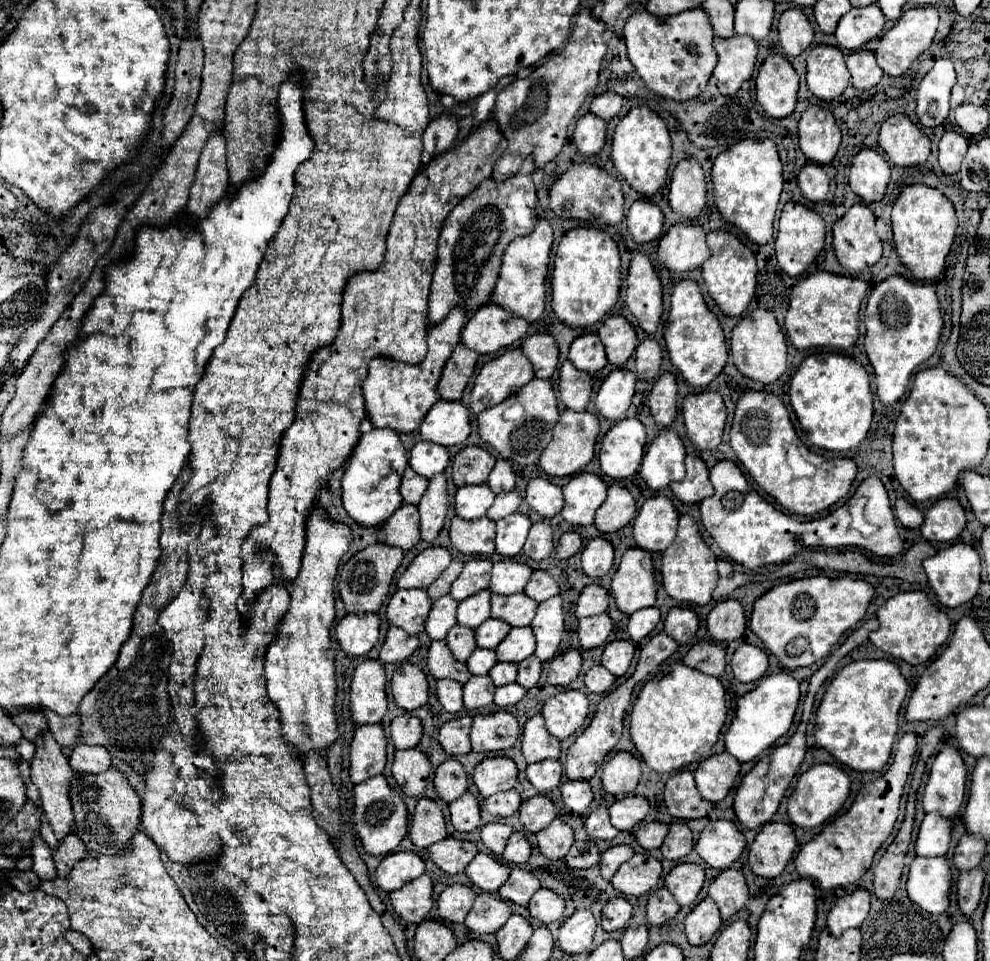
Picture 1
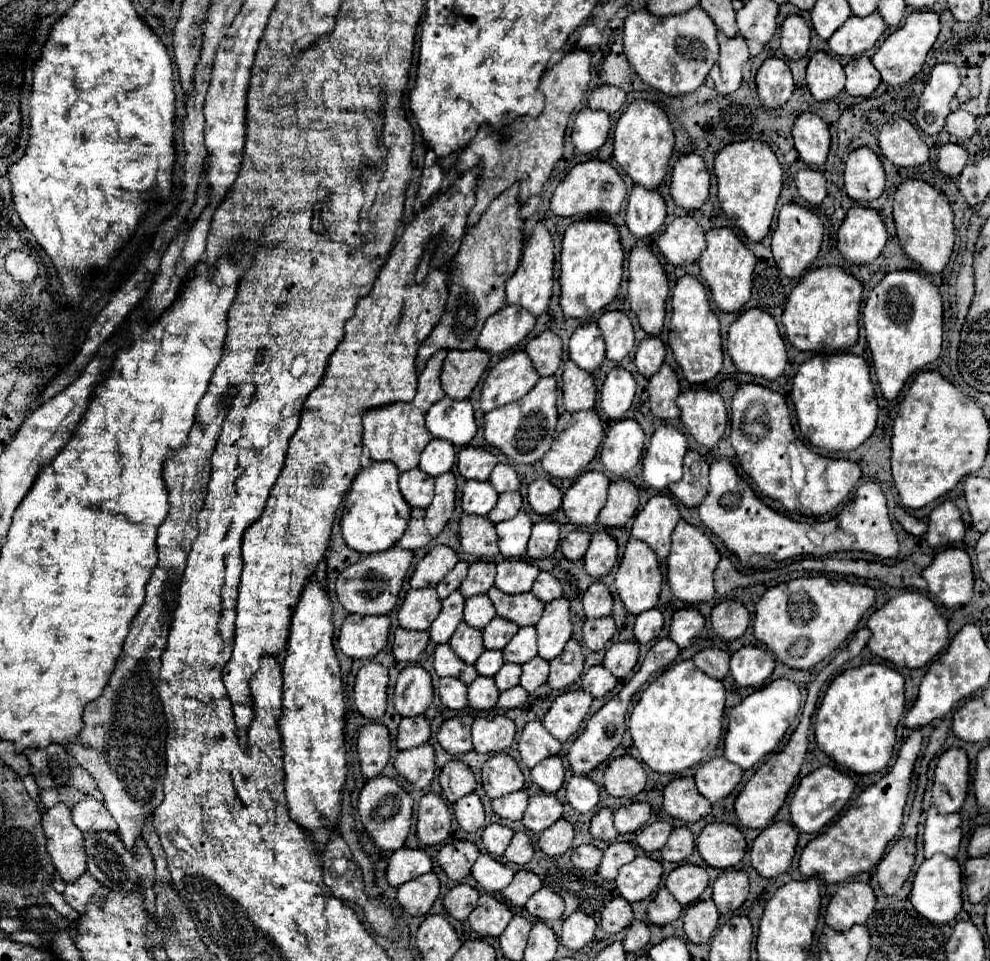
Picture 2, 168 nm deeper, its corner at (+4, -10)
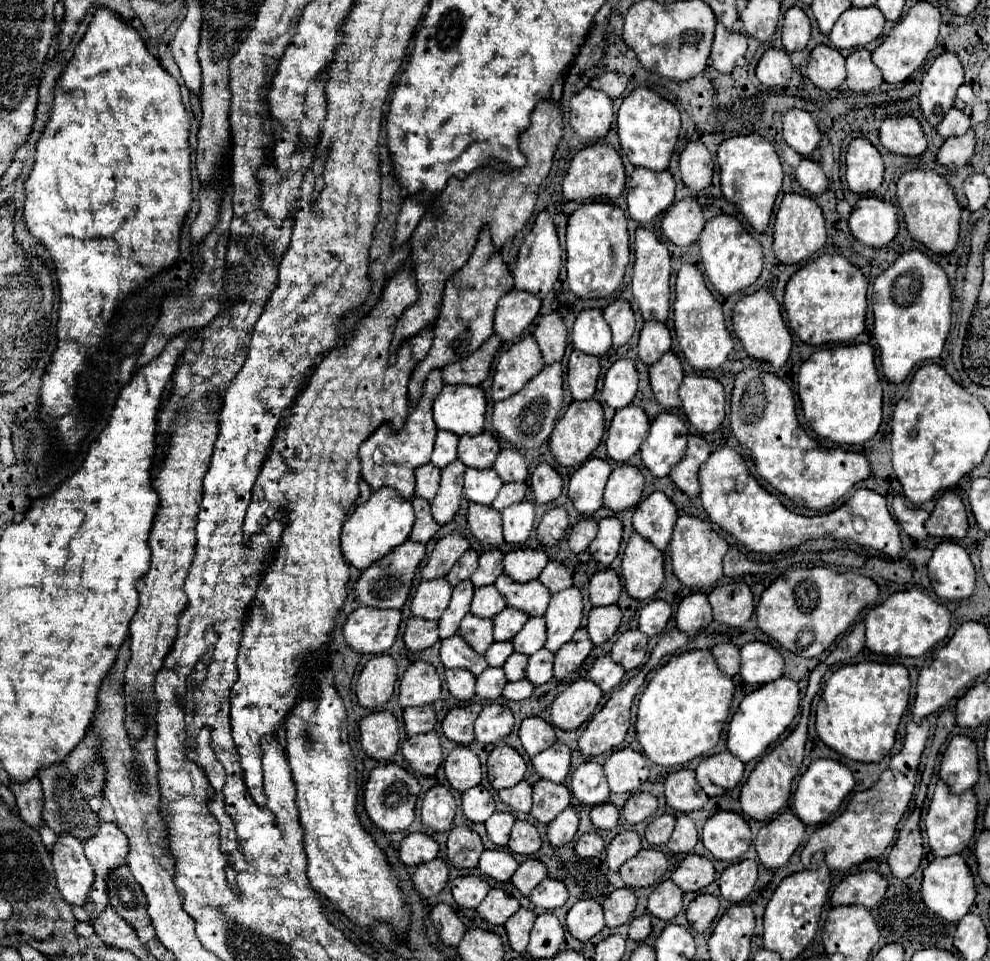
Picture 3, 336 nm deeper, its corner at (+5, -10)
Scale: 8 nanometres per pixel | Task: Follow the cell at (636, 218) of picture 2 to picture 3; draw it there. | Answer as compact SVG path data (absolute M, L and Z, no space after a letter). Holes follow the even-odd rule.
M636 167L628 183L628 213L640 225L650 223L674 201L676 181L668 171Z

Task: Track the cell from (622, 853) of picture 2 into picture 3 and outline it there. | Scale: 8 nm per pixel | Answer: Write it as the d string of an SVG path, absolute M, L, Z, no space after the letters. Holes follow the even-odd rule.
M620 831L606 849L606 863L612 871L618 871L628 859L632 859L642 849L642 837L636 831Z

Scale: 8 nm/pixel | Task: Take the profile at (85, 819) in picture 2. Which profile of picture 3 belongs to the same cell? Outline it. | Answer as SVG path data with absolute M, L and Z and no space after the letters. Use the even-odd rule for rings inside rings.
M100 821L100 829L96 831L96 837L84 843L84 851L96 875L90 897L92 897L94 917L98 917L110 905L108 903L108 875L126 863L128 837L120 831L116 823Z

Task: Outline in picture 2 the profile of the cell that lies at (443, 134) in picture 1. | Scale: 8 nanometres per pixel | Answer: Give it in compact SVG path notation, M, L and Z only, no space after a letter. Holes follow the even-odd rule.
M441 165L425 167L423 175L421 175L421 187L419 187L419 197L421 197L423 205L427 205L431 201L431 197L435 193L439 193L441 185L443 185L443 169L441 169Z

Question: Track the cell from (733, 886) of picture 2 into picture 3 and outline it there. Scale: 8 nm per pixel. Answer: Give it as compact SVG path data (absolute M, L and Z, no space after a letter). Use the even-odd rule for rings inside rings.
M754 859L732 863L720 875L720 893L730 903L740 903L750 895L758 879L758 865Z

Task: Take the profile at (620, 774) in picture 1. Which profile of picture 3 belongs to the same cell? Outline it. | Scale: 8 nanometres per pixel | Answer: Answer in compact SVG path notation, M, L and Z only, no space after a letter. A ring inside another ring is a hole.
M626 747L610 753L604 771L612 793L634 793L648 779L648 761L642 753Z

